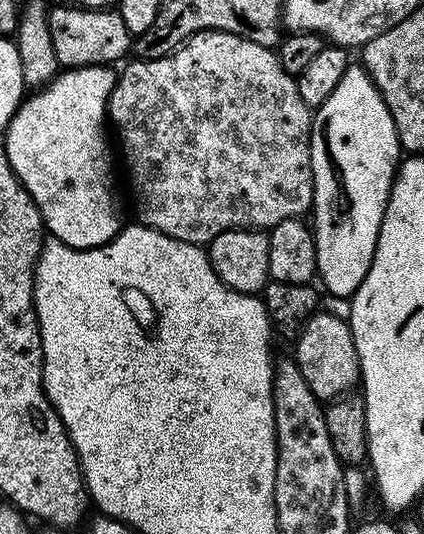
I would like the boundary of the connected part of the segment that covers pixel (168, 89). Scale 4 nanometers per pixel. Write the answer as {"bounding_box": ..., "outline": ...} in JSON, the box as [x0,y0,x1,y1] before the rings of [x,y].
{"bounding_box":[107,32,313,246],"outline":[[[196,32],[191,39],[181,44],[175,51],[168,52],[166,56],[160,56],[154,60],[130,59],[130,64],[125,69],[120,69],[117,81],[113,87],[113,93],[109,95],[109,110],[107,120],[110,125],[117,127],[117,140],[121,143],[121,156],[125,159],[125,172],[129,175],[129,196],[133,199],[133,212],[136,223],[145,224],[151,230],[159,230],[163,234],[167,234],[171,238],[179,238],[179,242],[191,242],[207,246],[216,236],[223,234],[232,228],[255,228],[258,230],[268,230],[273,228],[279,222],[284,220],[296,220],[304,217],[306,213],[313,207],[313,167],[311,166],[311,146],[309,145],[309,131],[313,125],[313,117],[311,110],[307,106],[307,102],[303,102],[303,97],[299,95],[299,86],[296,79],[291,74],[287,74],[287,70],[283,70],[283,66],[279,62],[276,51],[267,46],[259,46],[259,42],[251,42],[247,38],[243,38],[239,34],[231,34],[230,32]]]}

